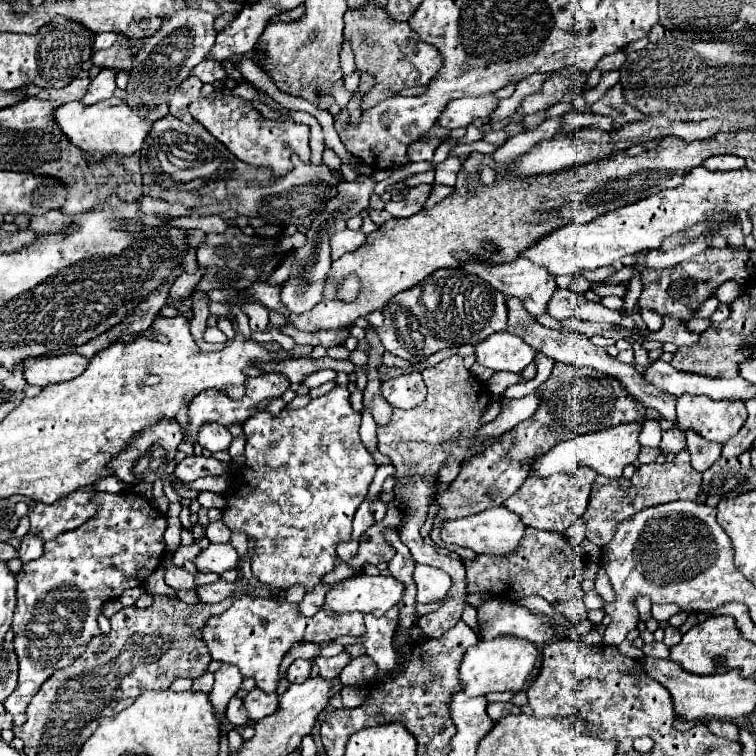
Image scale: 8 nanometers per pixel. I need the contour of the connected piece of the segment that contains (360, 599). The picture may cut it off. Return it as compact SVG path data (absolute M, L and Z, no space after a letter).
M357 574L347 580L341 580L325 594L323 610L335 614L361 612L383 616L403 598L405 586L393 576L367 576Z

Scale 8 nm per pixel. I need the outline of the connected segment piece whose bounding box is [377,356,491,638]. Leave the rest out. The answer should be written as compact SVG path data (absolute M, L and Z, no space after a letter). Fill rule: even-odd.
M451 356L439 362L437 366L423 370L421 374L427 386L427 398L413 410L395 408L391 424L377 428L377 438L379 438L379 452L389 456L397 470L395 472L397 476L395 504L403 508L403 512L407 514L407 522L403 530L399 532L403 544L411 550L415 562L441 568L453 580L453 586L449 588L447 600L443 602L443 606L427 616L421 616L417 622L427 638L441 638L449 628L453 628L453 624L457 624L457 620L461 620L461 614L467 606L465 598L469 592L465 584L465 568L461 560L437 554L435 548L421 538L419 528L427 520L427 508L433 502L431 498L433 480L437 478L441 466L445 466L445 458L455 456L459 460L469 460L471 456L483 452L485 444L469 444L469 440L475 436L475 432L481 426L481 416L491 402L491 392L487 390L483 382L479 382L471 372L465 370L461 356ZM453 434L461 434L463 438L457 444L443 444Z

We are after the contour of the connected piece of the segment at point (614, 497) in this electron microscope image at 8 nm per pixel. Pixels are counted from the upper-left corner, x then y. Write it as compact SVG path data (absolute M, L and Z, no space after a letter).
M683 450L673 460L667 460L667 462L641 464L635 470L633 478L597 476L593 486L591 486L587 510L583 514L585 524L587 524L585 538L591 540L597 546L605 546L615 536L617 524L627 520L629 516L641 512L643 508L667 504L667 502L673 502L673 500L695 500L695 502L699 502L701 494L703 494L701 492L701 474L691 468L687 450Z

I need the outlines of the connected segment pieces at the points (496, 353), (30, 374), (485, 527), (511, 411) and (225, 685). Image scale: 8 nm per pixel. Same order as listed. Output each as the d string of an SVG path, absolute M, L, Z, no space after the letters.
M497 332L475 346L475 358L481 366L487 366L495 372L521 372L533 362L535 350L515 334Z
M71 352L53 357L40 357L31 360L25 370L25 380L31 386L45 388L55 383L69 381L79 376L89 364L89 358Z
M505 506L487 508L475 516L465 516L457 520L441 520L441 540L447 544L457 544L463 548L471 548L477 554L509 554L519 546L519 540L523 538L525 526L521 518L513 512L509 512Z
M533 392L525 398L519 398L519 400L505 398L501 402L501 414L493 422L483 424L481 432L477 432L477 436L481 436L481 440L485 440L485 436L501 436L507 430L511 430L513 426L517 426L519 422L533 416L537 406L539 406L539 394L537 392Z
M223 664L223 666L215 672L215 686L213 686L213 692L211 692L209 700L211 700L211 704L213 704L215 716L219 718L219 728L221 728L221 734L223 734L223 736L227 734L225 708L227 708L229 698L235 696L235 694L241 690L241 682L243 682L243 676L241 676L241 672L239 672L237 666Z

